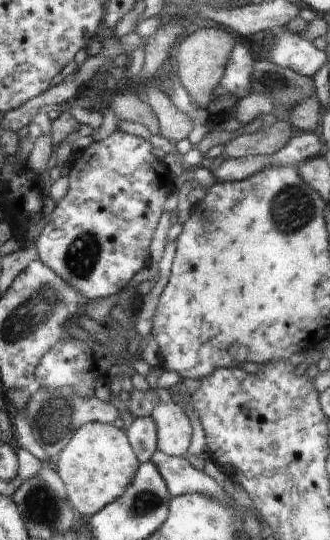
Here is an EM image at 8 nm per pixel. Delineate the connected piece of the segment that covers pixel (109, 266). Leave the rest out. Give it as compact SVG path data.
M117 130L100 141L93 140L93 143L91 143L87 149L75 152L75 155L70 159L69 166L69 191L61 202L55 206L55 211L53 211L53 215L51 215L51 221L40 231L40 234L32 244L33 256L38 257L46 266L49 266L59 277L65 279L65 281L71 284L78 292L86 295L87 299L102 300L105 297L111 297L111 295L123 291L125 285L133 279L133 275L139 273L139 271L143 269L145 261L149 259L149 245L151 245L159 217L161 217L161 213L163 213L165 199L167 199L167 195L173 191L173 177L171 177L169 173L165 173L166 165L161 165L161 163L153 157L151 145L145 141L145 138Z

